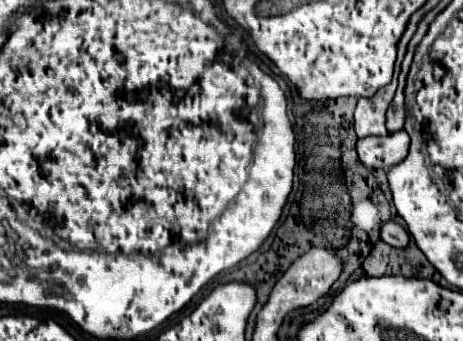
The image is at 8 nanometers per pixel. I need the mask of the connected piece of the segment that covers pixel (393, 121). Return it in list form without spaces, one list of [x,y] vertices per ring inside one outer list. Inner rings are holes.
[[[398,90],[398,94],[394,96],[394,102],[390,104],[388,114],[386,114],[386,128],[388,128],[388,132],[398,132],[398,130],[404,130],[404,122],[406,122],[404,94]]]

